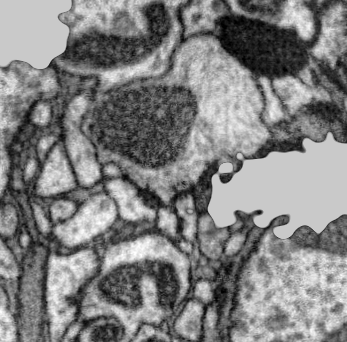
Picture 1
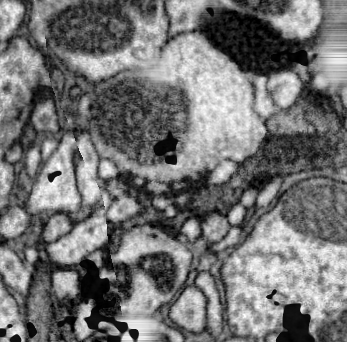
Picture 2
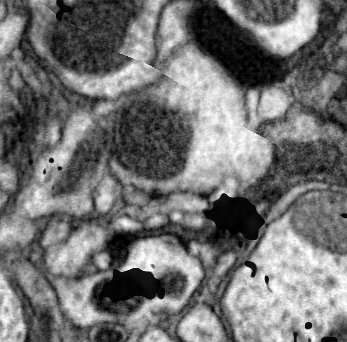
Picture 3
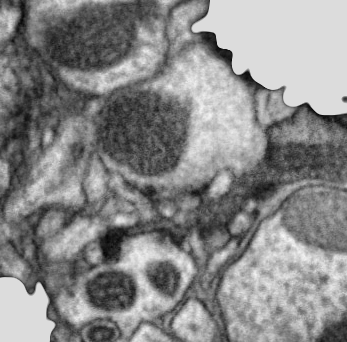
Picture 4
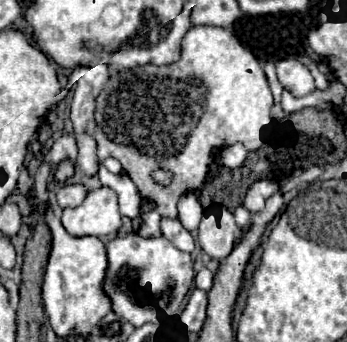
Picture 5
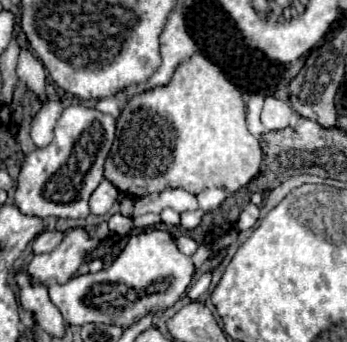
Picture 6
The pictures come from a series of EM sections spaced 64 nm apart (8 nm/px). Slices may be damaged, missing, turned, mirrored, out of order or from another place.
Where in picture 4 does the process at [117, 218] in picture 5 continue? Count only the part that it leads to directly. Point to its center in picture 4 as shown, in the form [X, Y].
[61, 250]

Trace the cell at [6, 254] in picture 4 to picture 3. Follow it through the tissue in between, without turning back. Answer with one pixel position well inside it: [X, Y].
[37, 289]

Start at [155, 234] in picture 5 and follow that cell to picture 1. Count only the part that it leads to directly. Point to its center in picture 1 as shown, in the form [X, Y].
[132, 205]

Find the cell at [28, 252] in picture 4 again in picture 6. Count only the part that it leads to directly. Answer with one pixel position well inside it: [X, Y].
[150, 275]

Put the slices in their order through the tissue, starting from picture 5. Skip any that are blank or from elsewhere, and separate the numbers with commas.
5, 1, 2, 4, 3, 6

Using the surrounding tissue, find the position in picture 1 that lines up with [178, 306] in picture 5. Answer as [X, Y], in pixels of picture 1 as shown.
[173, 311]

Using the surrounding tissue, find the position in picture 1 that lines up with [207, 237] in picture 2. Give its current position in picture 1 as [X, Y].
[208, 248]

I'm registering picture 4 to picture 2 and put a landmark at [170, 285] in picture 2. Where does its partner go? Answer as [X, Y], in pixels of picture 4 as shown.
[173, 295]

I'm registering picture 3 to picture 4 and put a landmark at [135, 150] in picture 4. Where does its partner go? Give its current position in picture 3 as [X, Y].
[142, 153]

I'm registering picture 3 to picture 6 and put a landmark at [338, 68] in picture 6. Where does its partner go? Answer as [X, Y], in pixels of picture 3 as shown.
[331, 66]

